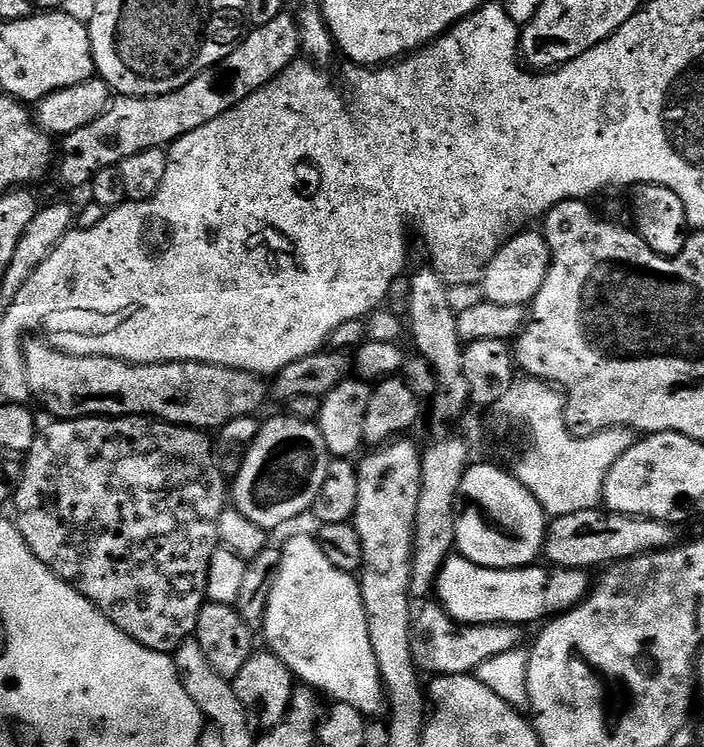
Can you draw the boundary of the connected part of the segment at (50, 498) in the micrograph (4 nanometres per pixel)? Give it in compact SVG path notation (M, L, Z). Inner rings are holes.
M87 416L86 418L78 418L77 420L58 420L53 419L52 424L48 424L39 429L36 434L36 440L32 443L31 450L26 454L26 459L22 464L20 474L20 485L16 487L14 497L14 505L16 504L16 516L14 515L14 523L18 531L22 534L22 538L26 538L26 546L30 546L30 550L34 550L34 554L41 560L45 566L52 569L52 573L58 578L62 578L67 584L72 585L86 597L101 614L110 622L114 622L114 626L118 626L118 630L122 630L130 638L134 638L134 642L138 642L142 646L146 646L155 652L167 652L174 654L180 649L186 641L193 639L196 635L196 627L198 626L198 614L204 609L208 600L208 591L206 590L206 578L210 574L210 560L214 558L217 548L221 547L220 535L218 534L218 518L222 518L224 509L230 500L230 484L226 479L224 481L224 472L220 469L220 464L216 461L218 457L217 449L214 447L212 440L207 431L199 428L184 428L181 424L165 424L163 420L155 418L145 418L143 416Z

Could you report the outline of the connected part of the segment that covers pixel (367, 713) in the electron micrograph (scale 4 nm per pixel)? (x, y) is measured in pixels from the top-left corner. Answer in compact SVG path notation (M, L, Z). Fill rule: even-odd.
M315 535L312 536L292 536L280 548L280 569L278 570L278 578L274 582L274 590L270 590L270 602L266 608L264 615L264 627L262 635L266 643L267 651L273 652L278 659L292 672L293 677L301 685L309 688L315 688L317 692L325 697L333 696L331 699L337 704L345 704L346 706L354 706L354 710L358 710L365 718L376 718L381 711L386 708L386 693L384 691L384 679L380 677L378 670L378 658L374 658L374 650L370 646L370 630L368 629L367 619L352 620L349 624L344 624L344 612L363 613L364 603L362 602L362 594L360 593L360 581L353 573L338 570L338 566L334 566L334 562L330 562L330 558L326 558L326 550L322 550L319 539Z

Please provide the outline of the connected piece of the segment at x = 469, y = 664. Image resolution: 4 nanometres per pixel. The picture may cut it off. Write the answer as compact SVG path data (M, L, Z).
M428 602L424 609L415 613L412 621L412 657L421 673L432 672L438 676L467 676L475 673L490 658L498 654L506 654L506 650L514 650L525 643L523 627L514 624L460 624L439 602Z

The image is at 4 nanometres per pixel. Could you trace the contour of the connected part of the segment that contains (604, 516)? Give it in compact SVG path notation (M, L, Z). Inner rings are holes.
M600 508L578 510L578 514L555 517L547 525L542 556L549 565L557 568L599 569L620 560L671 548L681 539L680 531L677 525L651 520L645 516L624 516L620 512Z

